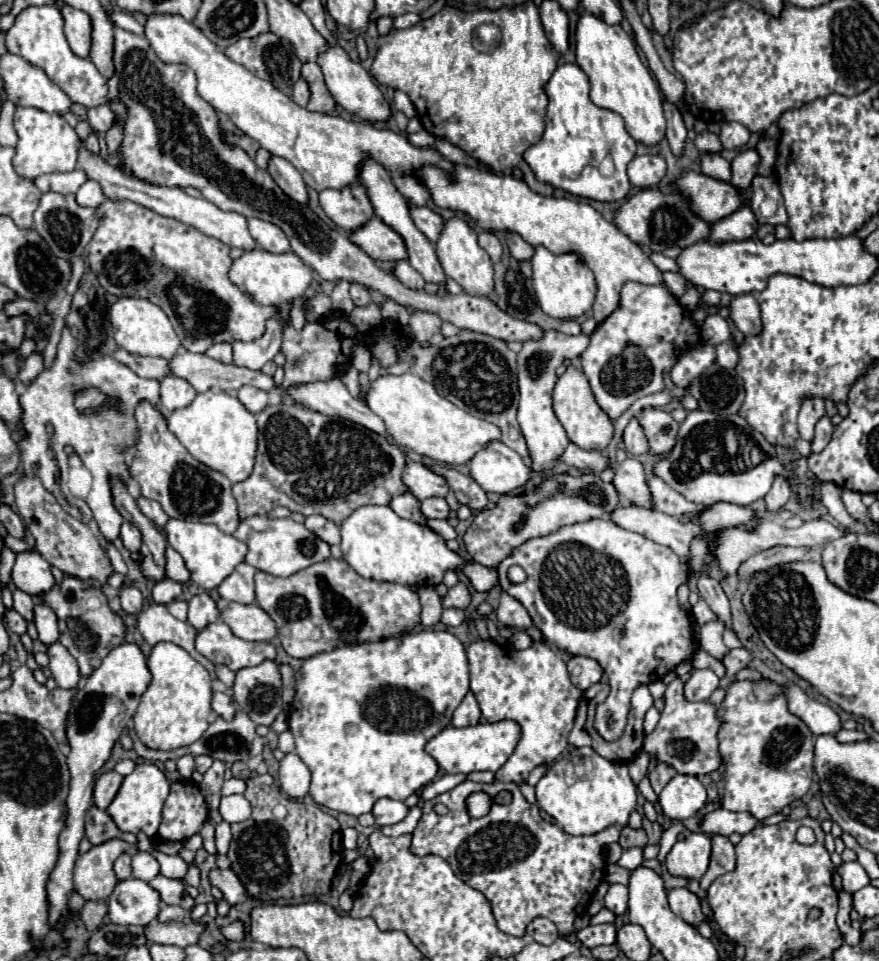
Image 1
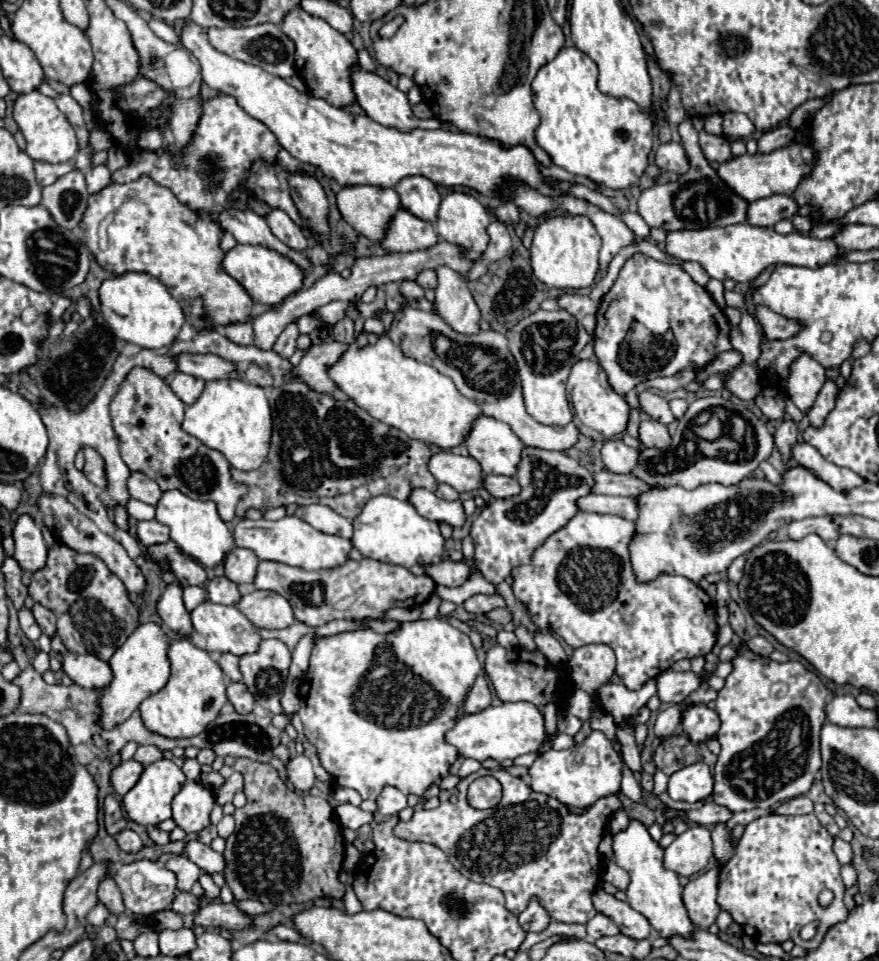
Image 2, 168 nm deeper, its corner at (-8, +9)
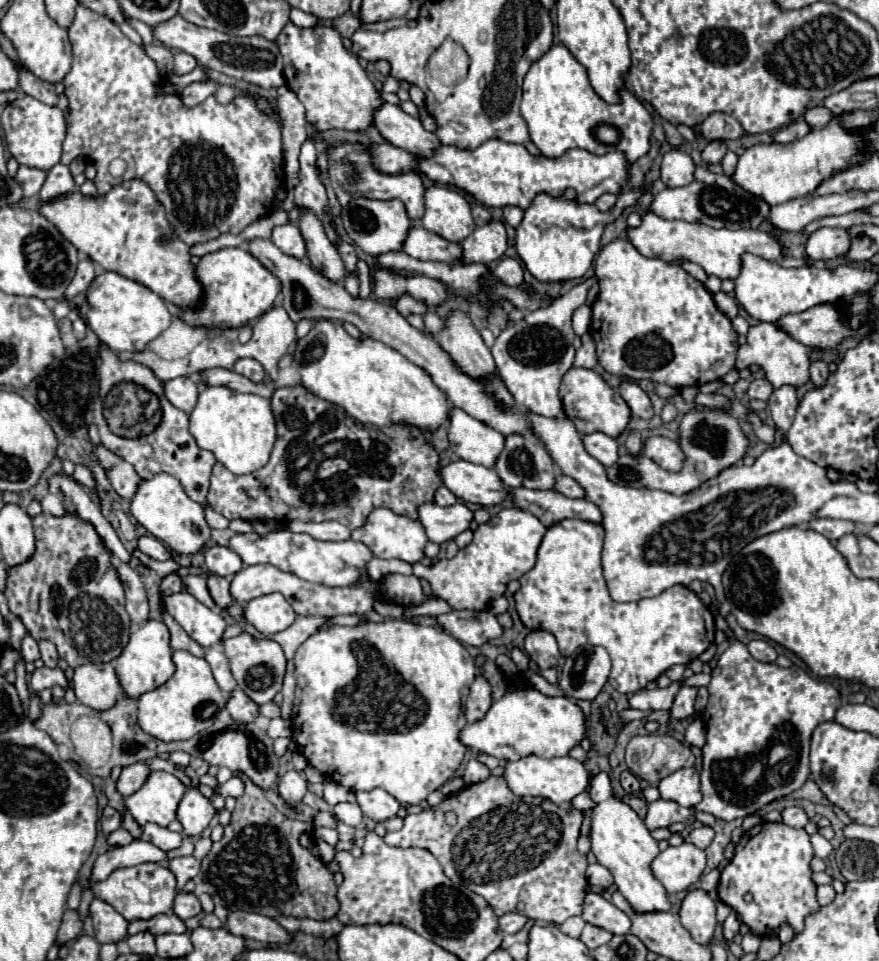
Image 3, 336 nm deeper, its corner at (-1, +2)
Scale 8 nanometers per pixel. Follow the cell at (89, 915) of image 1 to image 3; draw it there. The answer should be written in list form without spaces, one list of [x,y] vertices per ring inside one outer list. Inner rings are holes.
[[[67,908],[65,914],[63,914],[63,924],[59,928],[59,936],[57,936],[57,944],[65,944],[65,942],[71,942],[75,940],[77,936],[81,936],[83,932],[83,918],[77,910],[71,910]]]

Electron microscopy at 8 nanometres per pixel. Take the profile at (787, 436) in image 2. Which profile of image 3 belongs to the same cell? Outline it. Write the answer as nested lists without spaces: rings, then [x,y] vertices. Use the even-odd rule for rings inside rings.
[[[781,386],[771,394],[769,412],[777,430],[787,432],[791,428],[795,410],[797,410],[797,390],[793,386]]]

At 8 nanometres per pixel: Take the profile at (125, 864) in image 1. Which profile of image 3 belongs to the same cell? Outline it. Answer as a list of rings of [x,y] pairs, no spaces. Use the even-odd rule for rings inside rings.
[[[119,828],[119,830],[115,830],[115,832],[111,832],[111,834],[109,834],[107,842],[109,842],[109,846],[111,846],[111,848],[117,848],[117,846],[131,844],[131,842],[133,842],[133,838],[131,838],[131,834],[129,834],[125,828]]]

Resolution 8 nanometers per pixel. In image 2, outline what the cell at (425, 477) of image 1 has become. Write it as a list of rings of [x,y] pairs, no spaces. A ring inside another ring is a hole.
[[[452,451],[436,453],[428,463],[430,473],[438,483],[448,483],[456,491],[476,491],[482,487],[484,473],[474,457],[454,455]]]

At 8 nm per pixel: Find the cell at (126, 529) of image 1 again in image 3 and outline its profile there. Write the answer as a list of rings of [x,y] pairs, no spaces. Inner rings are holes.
[[[149,534],[139,538],[137,548],[139,548],[143,554],[151,556],[153,560],[169,560],[169,558],[171,558],[171,554],[169,554],[167,548],[163,546],[163,542],[159,542],[157,538],[153,538],[153,536],[149,536]]]

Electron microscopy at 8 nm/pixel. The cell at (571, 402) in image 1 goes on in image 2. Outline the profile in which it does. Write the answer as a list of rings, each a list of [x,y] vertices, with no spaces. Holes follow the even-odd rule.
[[[576,361],[572,365],[570,377],[566,381],[566,393],[574,415],[574,423],[586,437],[606,441],[626,431],[630,407],[626,399],[610,387],[604,369],[596,361]]]

